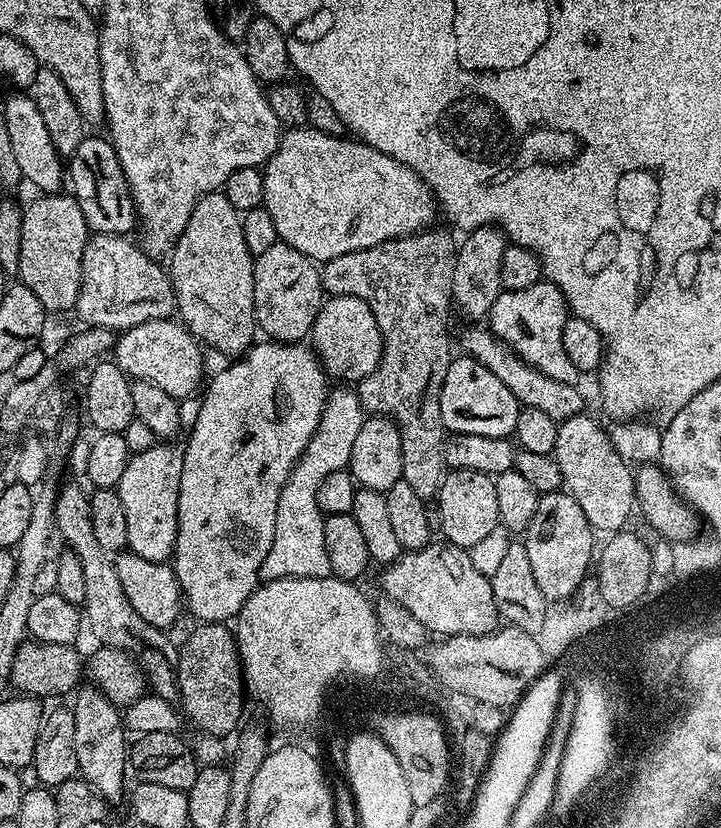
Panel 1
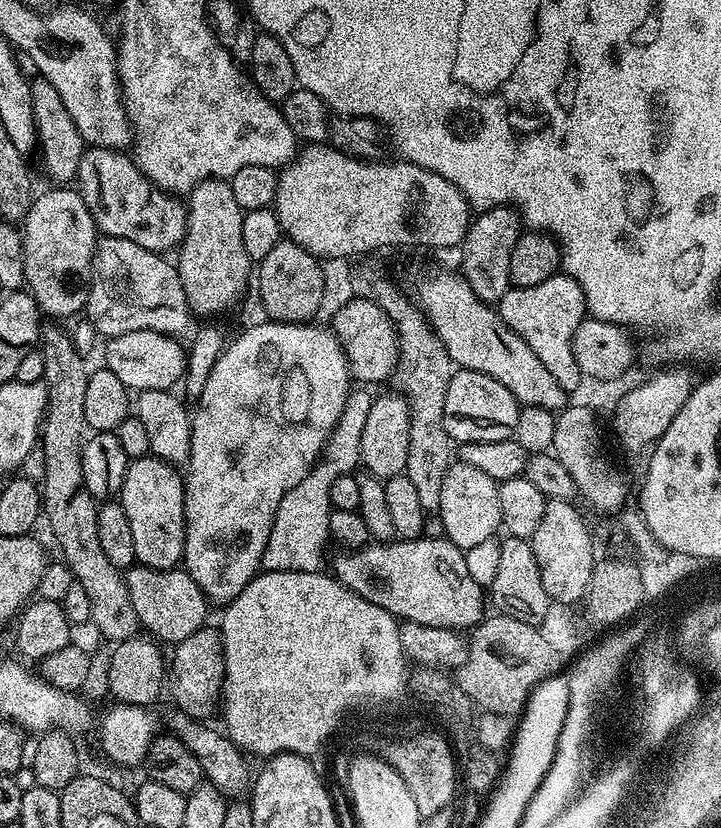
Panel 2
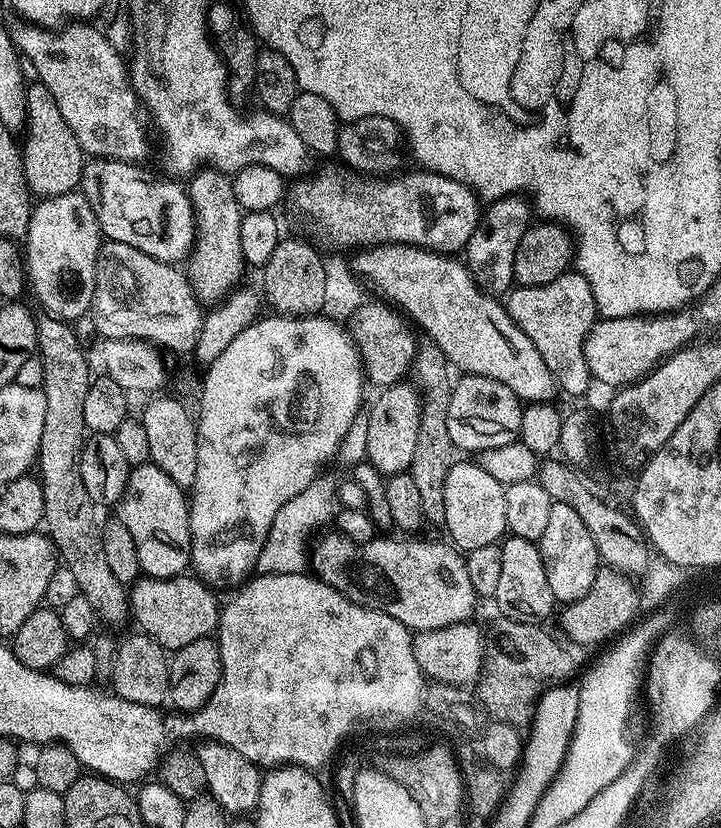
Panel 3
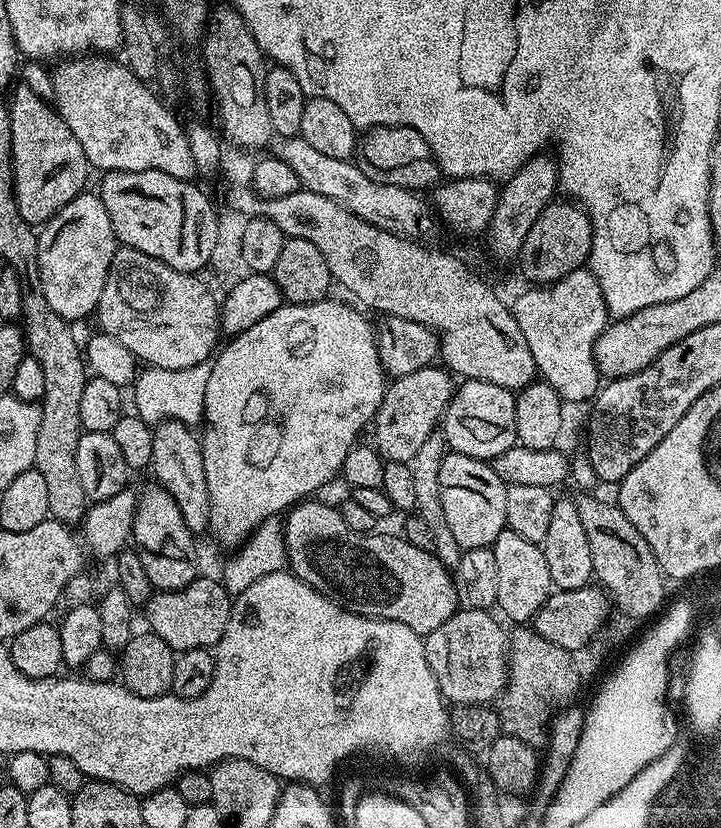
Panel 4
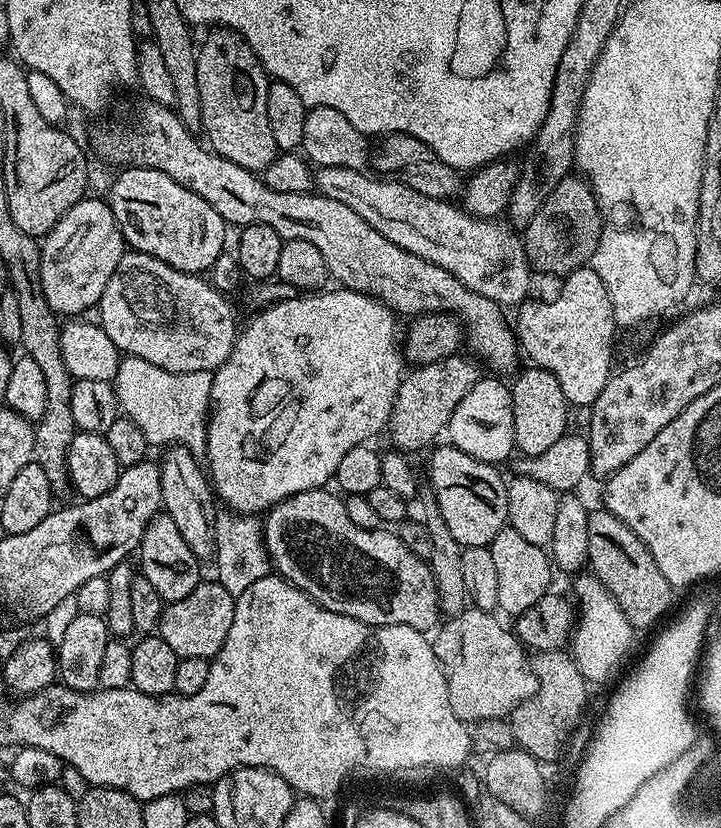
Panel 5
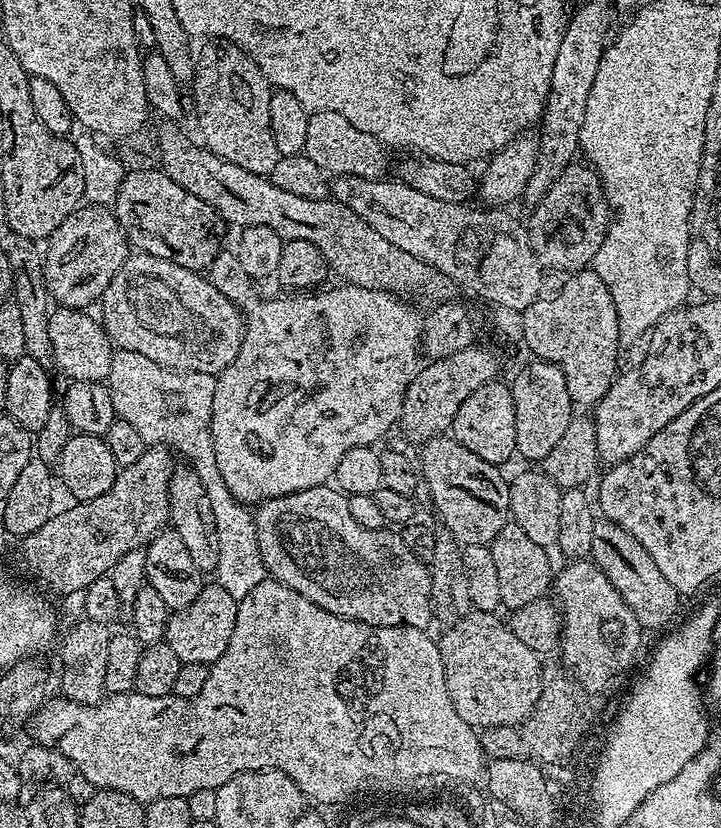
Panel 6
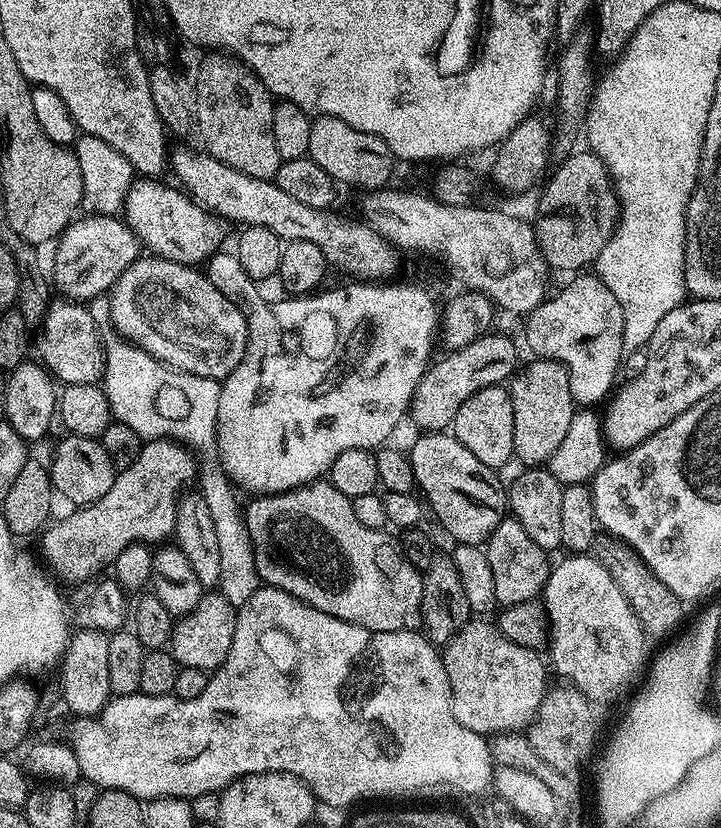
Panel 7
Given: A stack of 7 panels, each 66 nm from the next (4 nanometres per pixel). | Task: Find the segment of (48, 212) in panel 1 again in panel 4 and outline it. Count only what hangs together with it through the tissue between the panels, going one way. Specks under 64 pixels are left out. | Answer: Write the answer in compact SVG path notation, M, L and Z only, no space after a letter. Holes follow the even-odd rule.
M85 190L74 197L58 214L39 229L38 274L42 278L42 294L50 302L50 310L69 322L91 317L102 298L106 274L118 247L116 231L106 214L106 206L95 191Z

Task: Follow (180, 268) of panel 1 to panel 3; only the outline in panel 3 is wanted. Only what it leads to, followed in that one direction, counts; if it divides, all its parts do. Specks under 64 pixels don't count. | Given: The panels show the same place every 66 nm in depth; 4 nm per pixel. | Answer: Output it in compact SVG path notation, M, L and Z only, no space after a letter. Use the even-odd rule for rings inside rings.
M213 166L199 167L186 191L196 213L196 242L186 264L186 274L201 301L220 300L237 285L243 270L239 231L243 209L234 194L231 177Z

